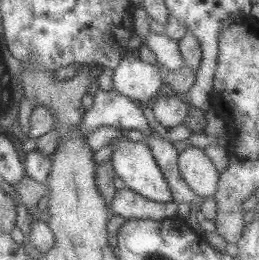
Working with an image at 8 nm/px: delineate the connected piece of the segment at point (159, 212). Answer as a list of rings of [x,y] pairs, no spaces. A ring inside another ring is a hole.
[[[125,187],[119,190],[114,206],[114,214],[119,214],[127,219],[154,219],[166,220],[166,218],[177,217],[180,212],[178,201],[171,203],[152,200],[132,188]]]

